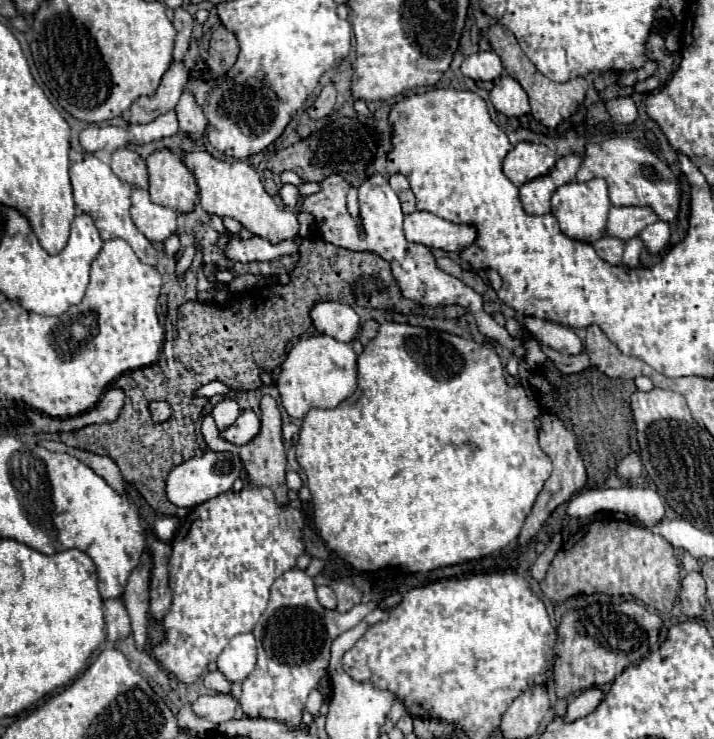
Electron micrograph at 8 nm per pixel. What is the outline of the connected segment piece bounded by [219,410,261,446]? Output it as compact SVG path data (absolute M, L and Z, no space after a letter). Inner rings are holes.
M243 410L241 416L235 420L233 426L225 428L219 432L219 436L231 444L237 444L237 446L243 446L247 444L249 440L253 440L259 432L259 418L257 414L253 414L251 410Z

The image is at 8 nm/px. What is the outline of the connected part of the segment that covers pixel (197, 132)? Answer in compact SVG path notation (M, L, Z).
M187 88L183 90L179 104L175 106L177 112L177 120L179 120L179 128L183 132L187 132L191 138L199 138L205 134L205 126L207 126L207 118L201 110L201 106L197 104L193 92L189 92Z

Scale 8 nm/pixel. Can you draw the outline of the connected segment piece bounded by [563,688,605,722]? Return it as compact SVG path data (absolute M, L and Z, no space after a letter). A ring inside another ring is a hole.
M591 688L591 690L581 692L581 694L567 706L567 710L565 710L565 714L563 714L563 720L565 720L565 722L575 722L575 720L579 720L579 718L585 718L587 714L591 714L591 712L599 706L599 702L601 702L603 698L605 698L605 692L599 690L599 688Z

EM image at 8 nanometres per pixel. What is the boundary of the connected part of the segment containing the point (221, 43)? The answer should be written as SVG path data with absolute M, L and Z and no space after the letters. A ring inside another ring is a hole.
M219 26L209 42L209 58L207 58L207 76L209 78L217 78L217 76L225 76L239 54L239 46L237 40L231 32L227 32L223 26Z

